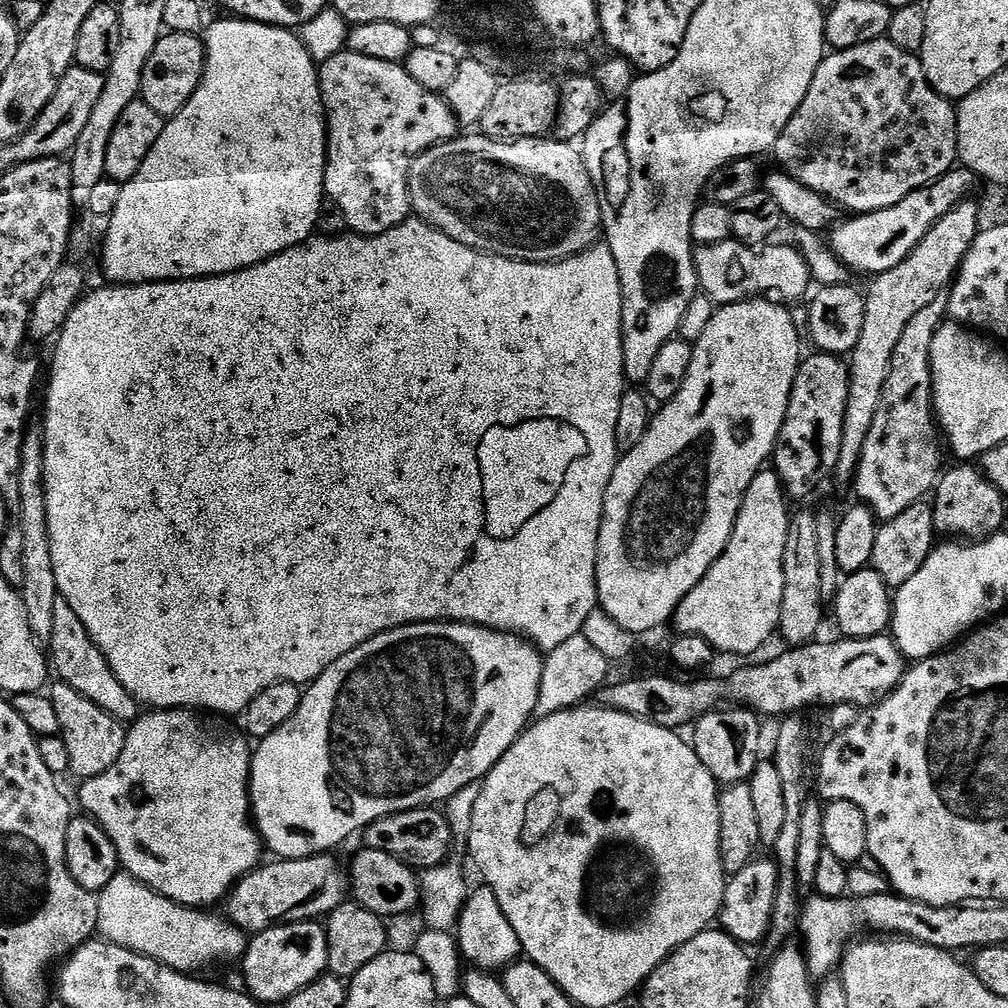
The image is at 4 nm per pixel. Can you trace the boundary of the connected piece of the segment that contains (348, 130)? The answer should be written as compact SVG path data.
M342 51L319 65L320 97L324 103L324 119L328 122L328 153L324 171L324 194L346 217L348 232L357 236L377 236L394 230L409 219L412 203L408 193L408 171L416 158L435 144L455 140L458 135L456 116L447 100L438 92L418 86L403 63L382 62L382 58L366 58L366 54Z

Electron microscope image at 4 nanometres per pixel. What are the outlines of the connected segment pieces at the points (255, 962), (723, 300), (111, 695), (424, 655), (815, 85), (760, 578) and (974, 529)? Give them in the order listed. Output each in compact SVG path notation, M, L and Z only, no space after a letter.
M303 920L300 924L283 924L265 932L257 932L249 939L248 948L244 951L244 984L248 995L253 996L262 1006L268 1004L283 1005L298 990L310 986L318 977L328 972L328 934L325 925L320 922Z
M731 239L699 245L694 252L699 291L716 306L737 304L739 300L764 298L772 294L772 291L776 291L775 295L784 302L800 300L804 295L807 297L808 284L813 283L813 278L803 254L788 242L776 243L753 246Z
M59 599L54 602L54 630L46 642L46 652L50 657L50 668L57 681L74 686L82 698L90 698L94 706L106 710L116 720L121 722L132 722L137 719L138 702L118 682L114 670L110 670L110 664L98 646L88 637L86 626L82 626L82 620L65 600Z
M421 622L407 624L389 632L370 638L362 646L350 650L334 666L326 669L319 678L303 689L300 705L290 718L274 734L270 734L255 745L252 752L252 774L250 777L250 812L254 817L257 832L263 847L273 853L273 857L282 860L306 858L331 853L332 848L339 846L343 840L352 835L363 833L370 822L378 818L386 818L390 814L398 814L406 810L436 806L446 802L458 790L483 781L490 769L497 764L514 746L524 729L533 717L535 702L538 700L539 683L545 657L535 644L529 644L522 636L511 632L496 632L492 628L483 628L477 624L461 624L459 622Z
M886 38L866 42L862 46L854 46L850 50L833 51L831 54L825 55L814 74L814 82L810 82L810 90L806 94L806 98L802 98L802 106L798 106L794 118L790 118L786 130L782 130L774 149L774 157L776 156L777 162L780 163L777 165L783 171L788 172L790 178L794 178L798 182L802 182L802 186L822 194L827 200L832 201L837 209L844 211L845 208L848 214L886 210L886 206L894 206L894 202L902 202L902 198L906 198L906 194L914 194L914 190L927 184L933 184L938 178L942 178L952 171L958 160L956 109L957 105L953 101L938 94L938 90L934 90L934 86L930 86L930 82L926 78L926 70L917 53L898 50L898 46L894 46L894 42L890 42Z
M762 470L754 482L750 482L750 490L746 490L746 498L742 498L742 510L738 510L736 525L726 550L716 559L714 566L706 570L702 582L698 582L698 586L694 586L694 590L690 590L690 594L686 594L678 606L674 625L679 635L706 638L717 653L729 652L732 656L748 658L766 638L778 632L784 589L782 554L786 554L786 534L790 530L788 504L790 497L775 470Z
M960 462L943 473L936 482L934 495L930 503L934 514L934 526L937 533L948 538L963 538L975 542L997 535L1004 524L1004 504L1006 498L991 484L972 462Z

